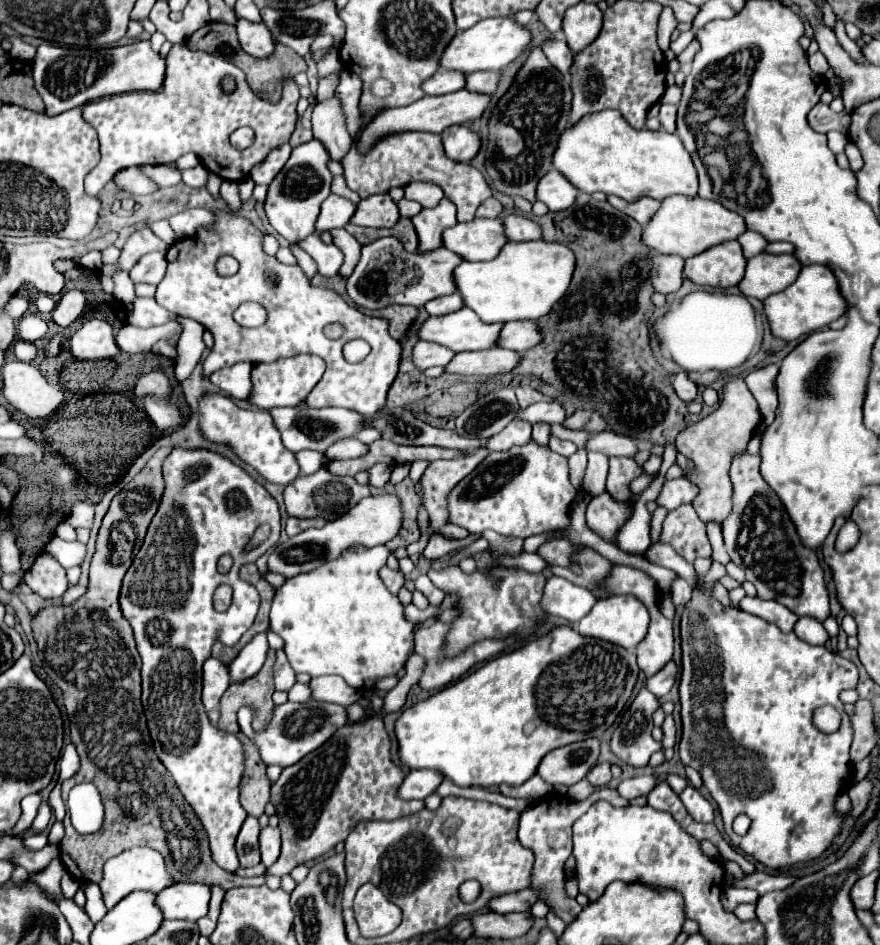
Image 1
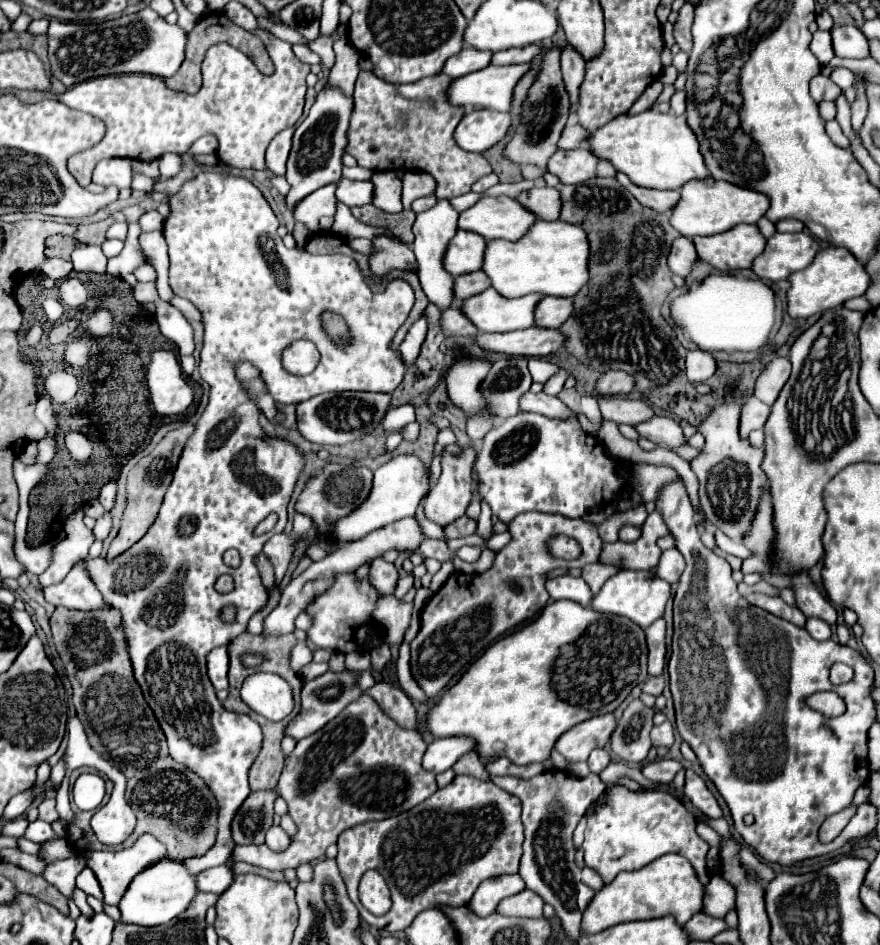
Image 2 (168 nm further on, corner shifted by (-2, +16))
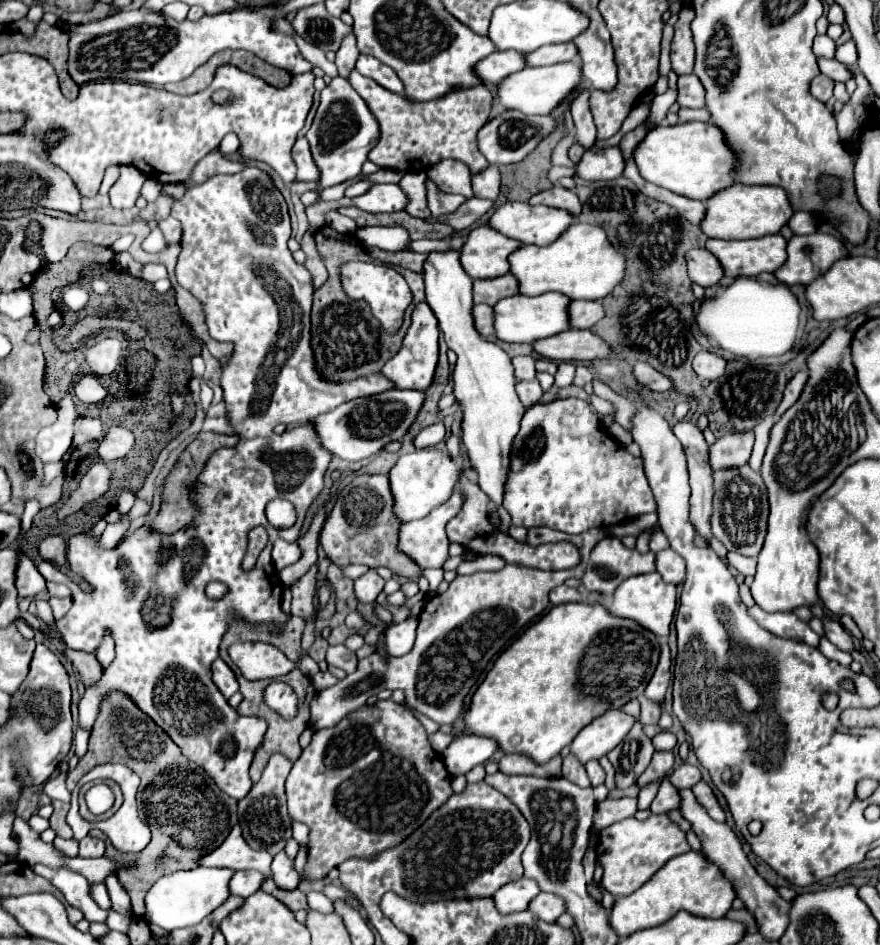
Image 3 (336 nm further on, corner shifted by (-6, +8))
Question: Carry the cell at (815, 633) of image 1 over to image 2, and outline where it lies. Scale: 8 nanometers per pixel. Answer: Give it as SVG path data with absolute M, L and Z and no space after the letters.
M808 618L808 620L806 620L806 630L808 630L816 640L828 640L828 638L832 638L832 628L828 628L828 626L824 624L824 620L812 620L812 618Z

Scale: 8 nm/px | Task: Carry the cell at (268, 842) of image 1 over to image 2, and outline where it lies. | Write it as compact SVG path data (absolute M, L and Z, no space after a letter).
M272 826L266 834L266 846L274 852L284 852L290 846L290 838L280 826Z

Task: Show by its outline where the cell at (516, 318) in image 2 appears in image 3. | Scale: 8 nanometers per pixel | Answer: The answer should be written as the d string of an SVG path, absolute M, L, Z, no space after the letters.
M546 292L540 296L510 296L510 298L502 298L496 306L494 306L494 330L498 340L502 342L534 342L546 336L554 336L558 332L568 330L568 314L566 314L566 306L568 306L568 298L564 294L558 292Z

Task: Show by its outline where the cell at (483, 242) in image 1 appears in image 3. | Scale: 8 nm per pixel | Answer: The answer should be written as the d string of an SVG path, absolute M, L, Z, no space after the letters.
M508 202L496 208L488 220L490 228L496 232L520 240L522 244L548 246L556 240L574 218L558 208L550 206L530 206L526 202Z

